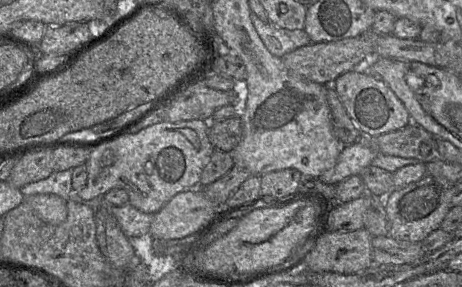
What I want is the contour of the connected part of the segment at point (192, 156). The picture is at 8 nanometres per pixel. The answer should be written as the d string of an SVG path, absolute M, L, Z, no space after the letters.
M167 120L149 125L136 133L128 133L90 150L85 162L88 178L85 186L77 191L87 204L96 203L113 188L126 190L129 203L136 209L155 214L177 193L196 189L204 167L210 160L215 148L208 138L209 121L190 120L169 122Z

